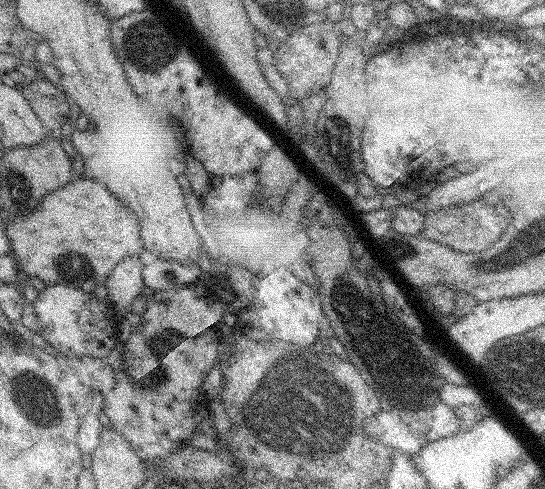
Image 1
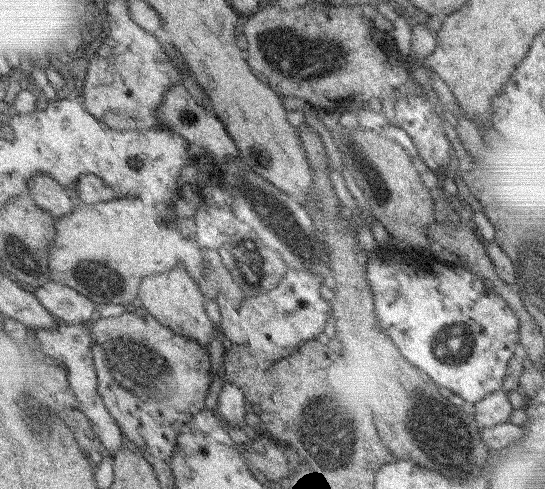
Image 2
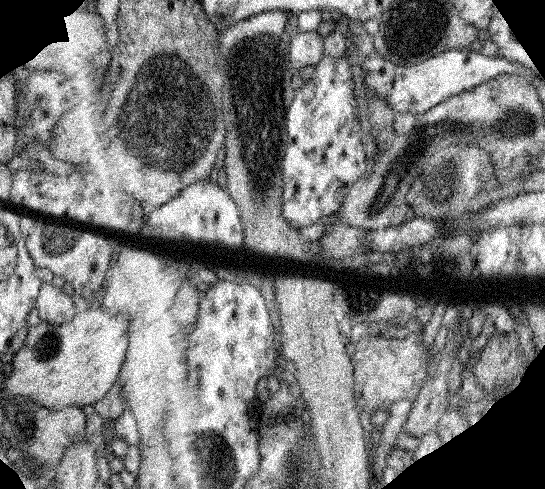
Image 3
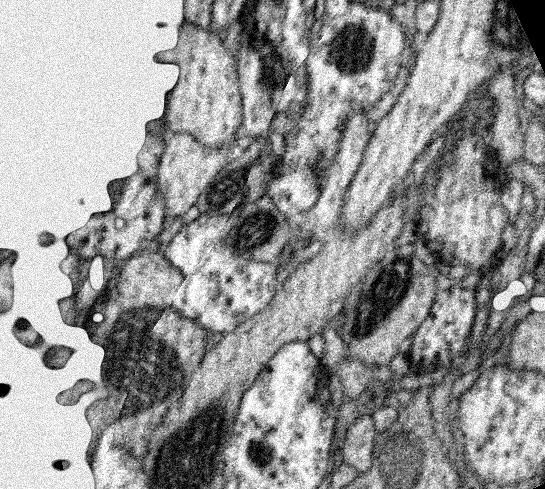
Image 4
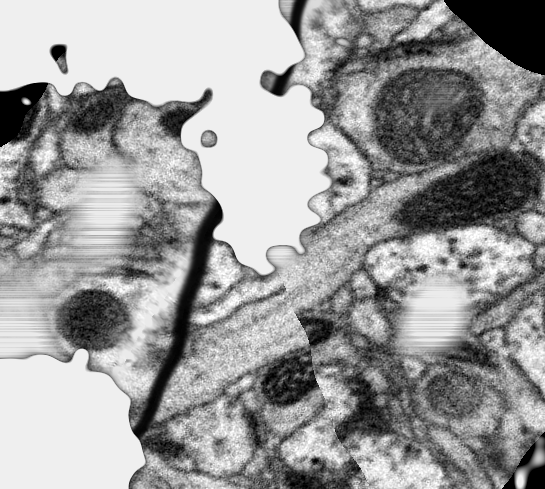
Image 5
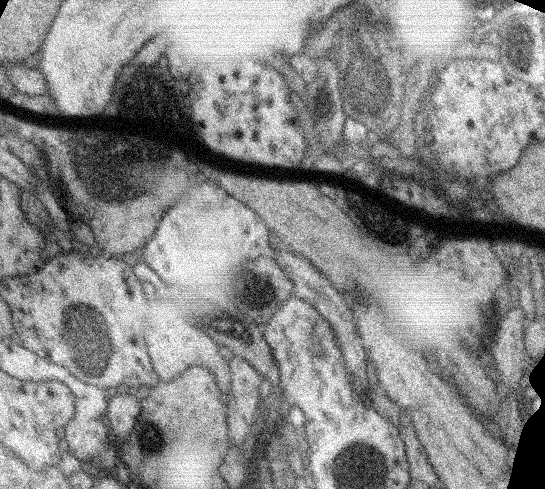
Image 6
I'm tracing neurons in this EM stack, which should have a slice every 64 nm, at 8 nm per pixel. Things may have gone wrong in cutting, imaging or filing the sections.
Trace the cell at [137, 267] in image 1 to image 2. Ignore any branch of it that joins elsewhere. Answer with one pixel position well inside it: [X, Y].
[66, 306]

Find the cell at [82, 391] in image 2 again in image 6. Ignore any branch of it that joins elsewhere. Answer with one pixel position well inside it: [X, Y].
[86, 435]

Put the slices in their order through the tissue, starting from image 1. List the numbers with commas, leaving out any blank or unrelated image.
1, 3, 5, 6, 4, 2

